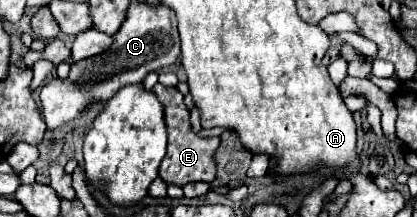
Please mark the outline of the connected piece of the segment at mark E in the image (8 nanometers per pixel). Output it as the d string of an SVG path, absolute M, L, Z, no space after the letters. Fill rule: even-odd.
M156 83L152 89L160 103L164 105L164 119L168 129L168 151L166 157L160 163L160 177L166 183L174 183L184 187L190 181L208 181L212 183L216 177L216 159L214 153L220 147L220 137L200 137L192 131L190 125L190 111L184 105L184 97L176 87L164 87L162 83Z

